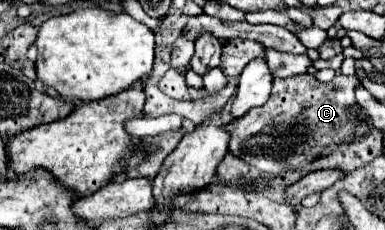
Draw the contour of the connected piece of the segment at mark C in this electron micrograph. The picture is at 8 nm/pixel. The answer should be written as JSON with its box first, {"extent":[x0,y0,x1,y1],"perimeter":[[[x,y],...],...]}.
{"extent":[227,74,361,174],"perimeter":[[[301,74],[301,76],[291,76],[291,78],[273,78],[273,90],[269,100],[247,112],[243,118],[233,120],[227,124],[227,132],[231,134],[229,140],[229,152],[249,166],[255,166],[259,172],[269,172],[269,174],[279,174],[291,168],[303,168],[317,160],[317,156],[323,152],[325,146],[329,144],[343,144],[347,142],[349,136],[353,136],[357,124],[361,122],[357,118],[355,110],[355,86],[359,84],[357,76],[343,76],[337,74],[331,84],[319,84],[315,76],[311,74]]]}

